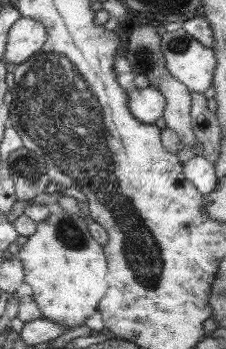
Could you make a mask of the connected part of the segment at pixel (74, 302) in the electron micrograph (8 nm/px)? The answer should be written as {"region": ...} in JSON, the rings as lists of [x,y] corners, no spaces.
{"region":[[[58,208],[51,209],[48,217],[36,224],[34,233],[27,237],[17,255],[24,269],[23,282],[30,285],[32,299],[38,305],[41,317],[62,327],[74,328],[83,325],[84,319],[97,310],[99,300],[106,293],[104,273],[107,259],[104,256],[98,241],[88,235],[86,221],[82,217],[70,215]]]}

